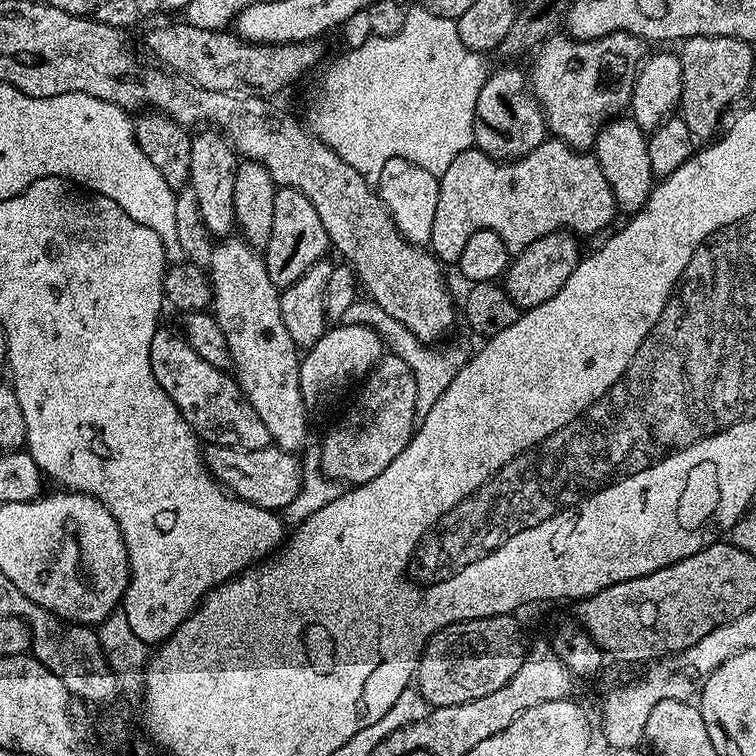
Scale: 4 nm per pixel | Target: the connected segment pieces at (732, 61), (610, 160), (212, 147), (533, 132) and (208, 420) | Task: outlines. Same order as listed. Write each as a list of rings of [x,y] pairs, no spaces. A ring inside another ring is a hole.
[[[693,36],[692,39],[683,41],[682,48],[684,52],[679,53],[680,61],[684,64],[682,119],[693,138],[700,139],[701,136],[704,142],[708,142],[717,135],[716,127],[719,126],[724,111],[739,96],[743,97],[747,93],[748,84],[754,78],[753,45],[733,36]]]
[[[618,118],[601,129],[594,146],[594,155],[604,171],[606,182],[621,213],[635,214],[648,203],[654,187],[654,173],[648,153],[648,136],[631,118]]]
[[[200,130],[192,136],[192,174],[190,189],[198,200],[201,220],[213,237],[224,238],[233,231],[236,223],[234,214],[234,178],[238,167],[238,153],[223,134],[215,130]]]
[[[516,68],[493,71],[484,81],[476,103],[474,118],[475,147],[491,160],[511,162],[528,156],[546,139],[546,112],[539,100],[532,95],[530,80]]]
[[[157,327],[150,342],[150,366],[158,386],[166,390],[174,406],[201,437],[209,436],[207,439],[213,444],[234,444],[237,448],[267,448],[272,444],[266,422],[262,422],[235,379],[198,358],[183,335],[172,336],[170,329]]]

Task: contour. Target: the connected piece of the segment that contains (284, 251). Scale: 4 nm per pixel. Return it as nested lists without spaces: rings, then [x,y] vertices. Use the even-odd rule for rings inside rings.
[[[277,187],[274,198],[274,226],[270,230],[270,242],[262,250],[264,265],[270,274],[270,282],[283,290],[289,288],[310,266],[325,259],[330,252],[330,241],[326,234],[326,226],[322,226],[322,218],[318,218],[318,210],[296,188]]]

